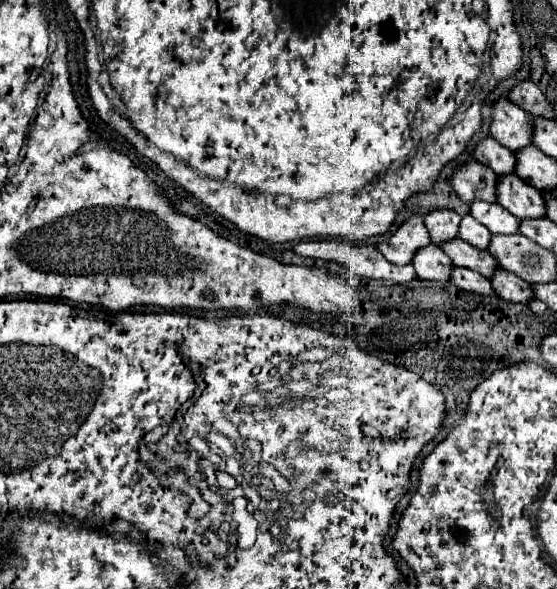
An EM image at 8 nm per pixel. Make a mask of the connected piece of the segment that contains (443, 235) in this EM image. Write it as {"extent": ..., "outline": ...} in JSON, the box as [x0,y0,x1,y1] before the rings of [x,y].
{"extent":[424,211,460,245],"outline":[[[432,211],[424,217],[426,221],[426,229],[432,237],[434,245],[444,245],[446,241],[452,241],[458,237],[458,227],[460,227],[460,215],[456,215],[454,211]]]}

